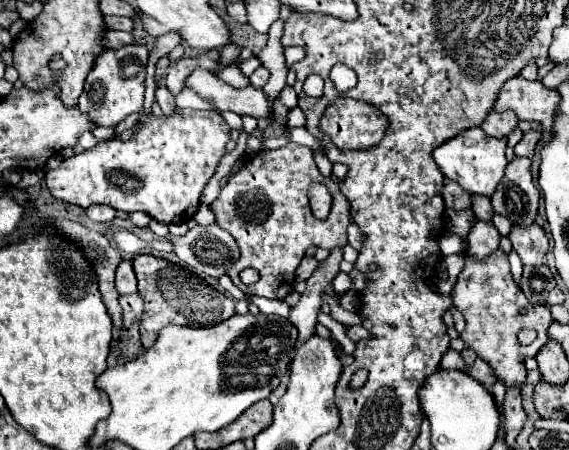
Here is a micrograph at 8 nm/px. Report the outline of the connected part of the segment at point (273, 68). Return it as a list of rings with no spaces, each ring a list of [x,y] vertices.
[[[277,19],[273,23],[273,27],[268,32],[267,45],[257,55],[261,59],[261,65],[271,71],[271,77],[269,77],[267,85],[263,87],[265,95],[271,99],[271,103],[275,101],[275,97],[279,95],[279,91],[285,87],[285,79],[287,79],[284,49],[280,44],[283,25],[285,25],[283,19]]]

